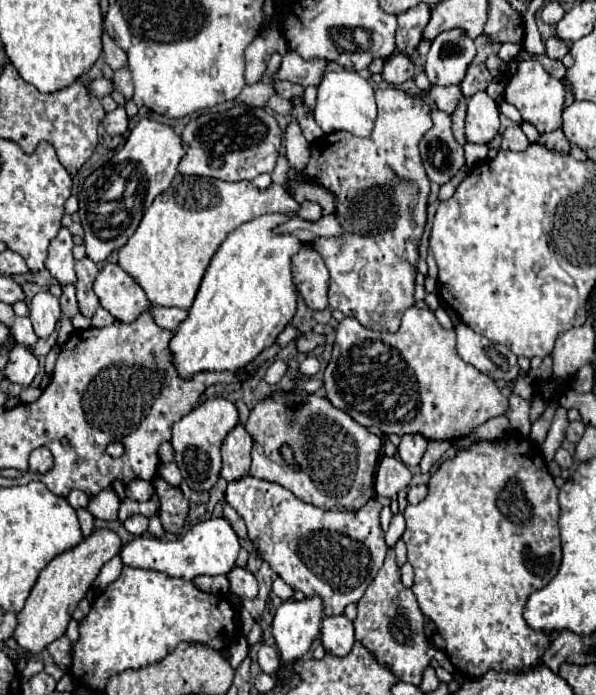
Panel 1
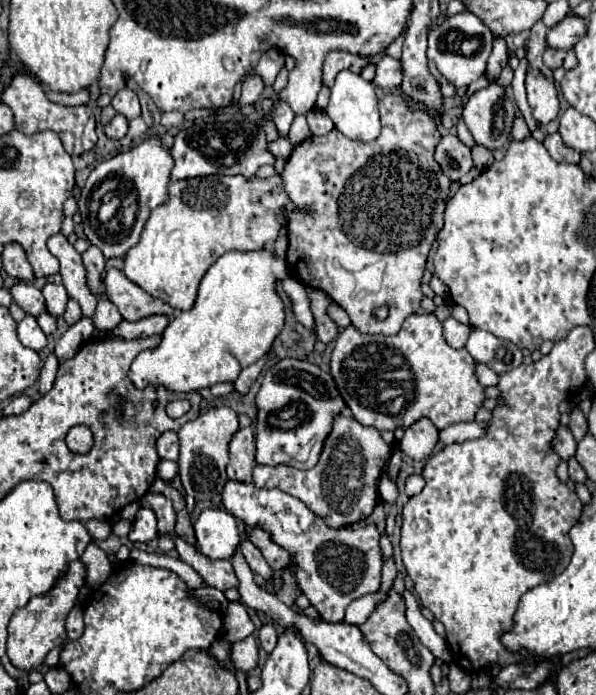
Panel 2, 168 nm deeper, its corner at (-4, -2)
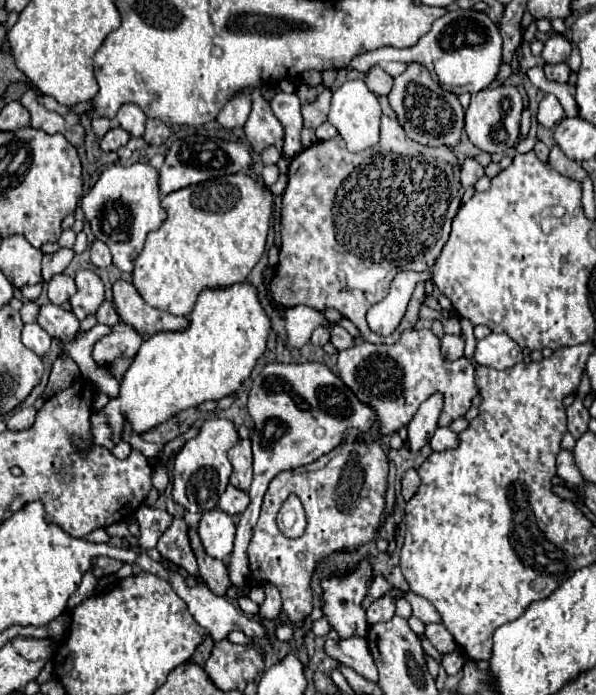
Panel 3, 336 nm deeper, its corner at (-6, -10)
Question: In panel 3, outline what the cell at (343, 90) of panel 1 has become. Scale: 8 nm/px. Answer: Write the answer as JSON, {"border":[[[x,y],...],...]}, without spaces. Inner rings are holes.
{"border":[[[362,78],[346,80],[332,94],[332,106],[330,106],[330,112],[328,112],[328,122],[344,138],[350,152],[362,152],[362,150],[378,144],[378,140],[380,140],[380,102],[368,90],[368,86]]]}

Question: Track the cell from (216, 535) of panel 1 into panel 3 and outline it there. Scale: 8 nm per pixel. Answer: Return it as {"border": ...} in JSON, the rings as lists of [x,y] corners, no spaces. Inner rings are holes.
{"border":[[[210,510],[200,518],[198,534],[202,532],[202,544],[206,554],[218,560],[228,560],[232,554],[232,542],[236,526],[232,518],[222,510]]]}

